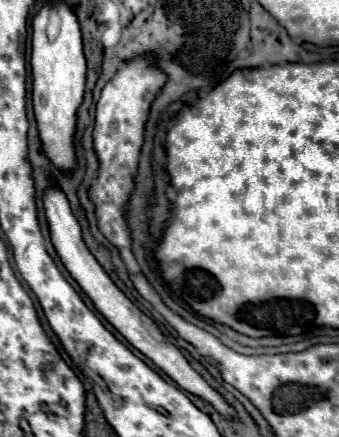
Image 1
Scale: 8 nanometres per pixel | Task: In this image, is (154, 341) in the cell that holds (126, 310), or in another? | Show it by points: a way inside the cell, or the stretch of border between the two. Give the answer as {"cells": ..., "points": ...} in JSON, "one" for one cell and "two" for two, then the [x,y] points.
{"cells":"one","points":[[137,326]]}

